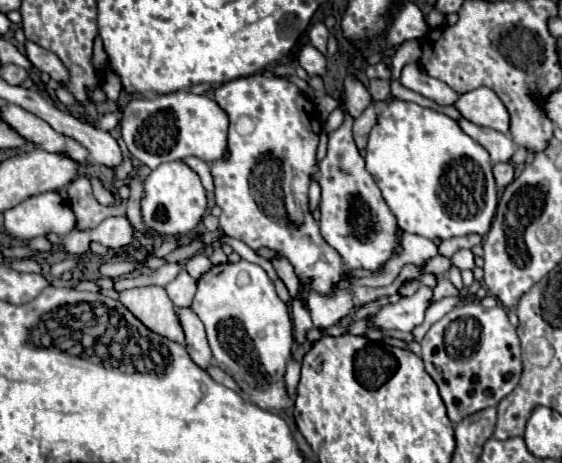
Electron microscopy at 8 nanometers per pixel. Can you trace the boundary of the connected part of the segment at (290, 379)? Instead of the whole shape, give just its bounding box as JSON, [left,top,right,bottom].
[286,359,300,395]

